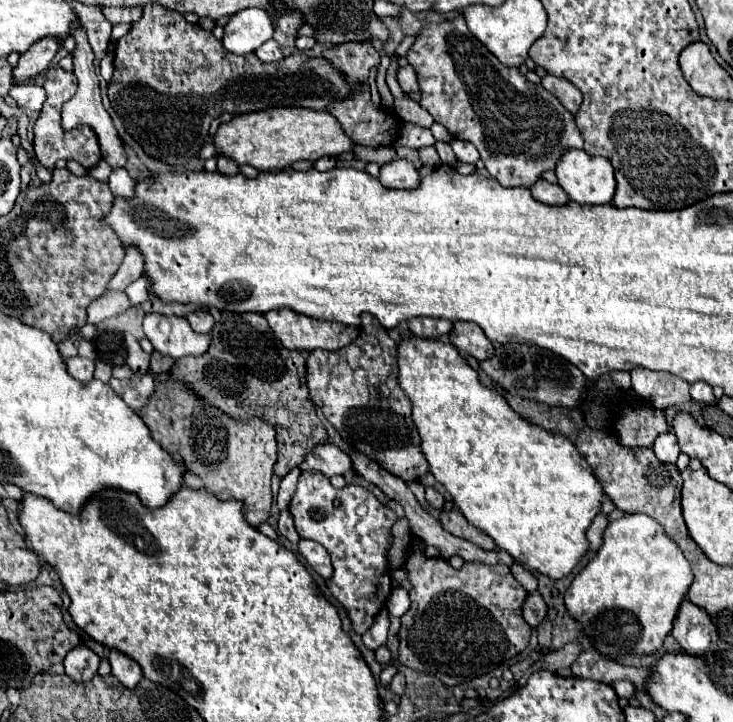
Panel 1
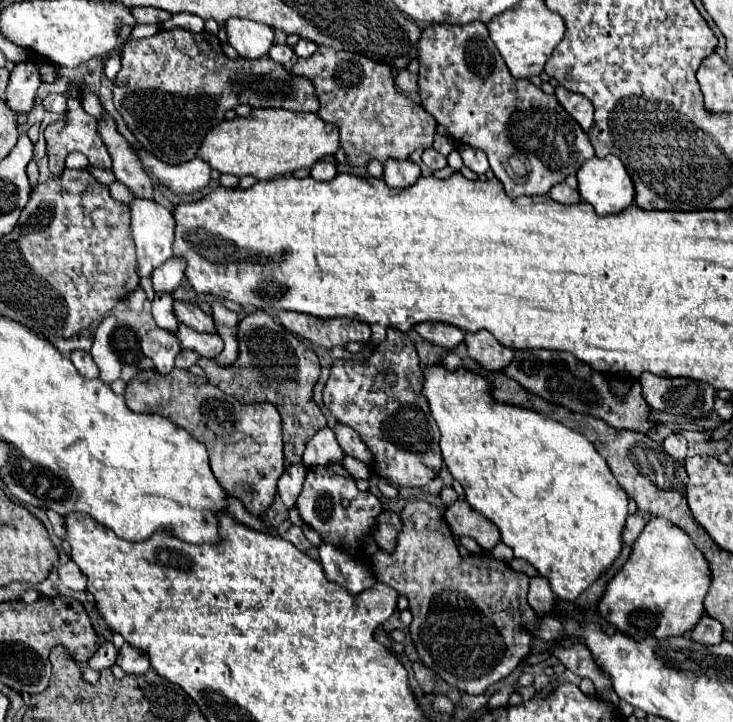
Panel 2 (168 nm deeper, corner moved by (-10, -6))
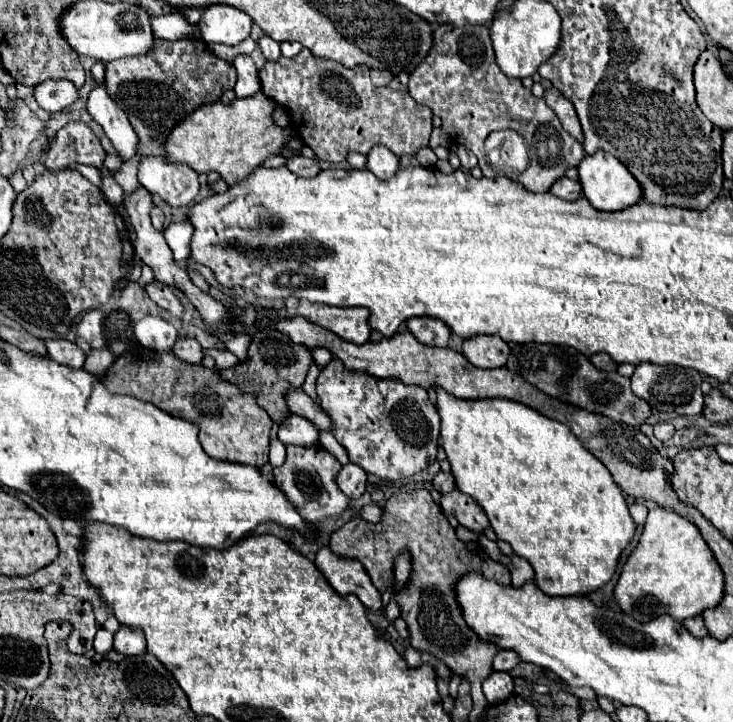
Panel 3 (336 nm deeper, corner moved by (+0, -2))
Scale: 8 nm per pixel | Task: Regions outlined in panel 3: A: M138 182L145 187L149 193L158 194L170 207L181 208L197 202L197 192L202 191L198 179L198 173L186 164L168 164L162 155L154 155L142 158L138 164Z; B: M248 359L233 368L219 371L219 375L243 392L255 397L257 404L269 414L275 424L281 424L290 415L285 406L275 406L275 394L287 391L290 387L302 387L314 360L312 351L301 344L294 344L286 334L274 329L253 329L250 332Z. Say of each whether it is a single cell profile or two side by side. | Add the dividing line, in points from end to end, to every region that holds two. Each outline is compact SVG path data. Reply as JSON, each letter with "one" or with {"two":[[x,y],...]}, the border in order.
{"A":"one","B":"one"}

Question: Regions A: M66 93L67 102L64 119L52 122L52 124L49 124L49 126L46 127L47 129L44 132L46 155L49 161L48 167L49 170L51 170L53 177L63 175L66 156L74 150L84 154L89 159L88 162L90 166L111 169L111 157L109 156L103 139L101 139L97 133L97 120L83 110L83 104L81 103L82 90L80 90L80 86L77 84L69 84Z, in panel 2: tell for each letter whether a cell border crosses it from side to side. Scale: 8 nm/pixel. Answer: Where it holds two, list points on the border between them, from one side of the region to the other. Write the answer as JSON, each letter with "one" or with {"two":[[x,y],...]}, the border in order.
{"A":"one"}

